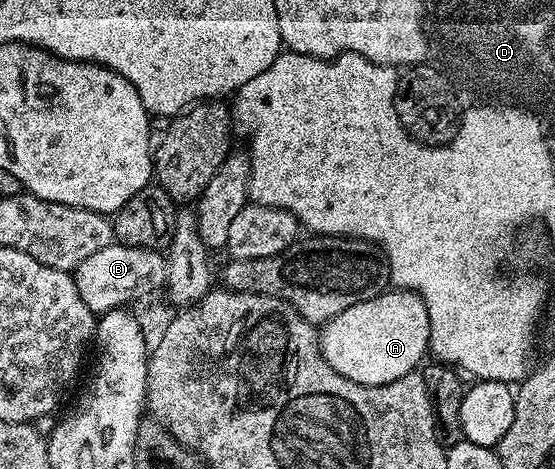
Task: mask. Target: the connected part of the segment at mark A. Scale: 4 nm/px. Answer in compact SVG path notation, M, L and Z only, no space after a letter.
M394 288L363 303L355 303L347 311L339 311L335 319L320 326L319 336L323 359L339 375L364 385L386 385L414 372L426 360L424 357L429 353L427 307L419 294Z

